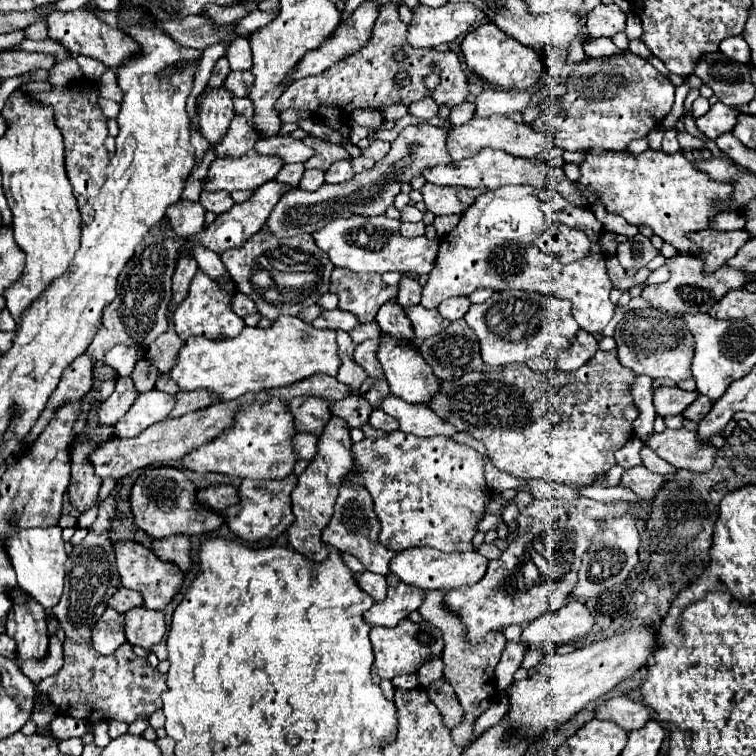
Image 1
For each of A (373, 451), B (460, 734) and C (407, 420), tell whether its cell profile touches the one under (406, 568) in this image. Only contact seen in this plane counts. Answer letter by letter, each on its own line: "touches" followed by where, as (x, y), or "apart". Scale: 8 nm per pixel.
A: touches (436, 549)
B: touches (436, 589)
C: apart

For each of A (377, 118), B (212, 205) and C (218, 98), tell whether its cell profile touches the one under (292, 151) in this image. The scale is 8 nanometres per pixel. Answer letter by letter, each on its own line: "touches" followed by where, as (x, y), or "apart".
A: apart
B: apart
C: apart

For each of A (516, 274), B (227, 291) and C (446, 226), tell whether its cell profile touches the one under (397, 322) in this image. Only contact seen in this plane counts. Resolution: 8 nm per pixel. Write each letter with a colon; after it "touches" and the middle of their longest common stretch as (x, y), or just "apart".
A: apart
B: apart
C: apart

